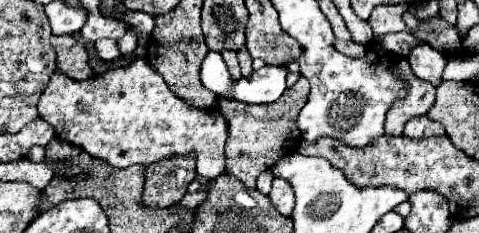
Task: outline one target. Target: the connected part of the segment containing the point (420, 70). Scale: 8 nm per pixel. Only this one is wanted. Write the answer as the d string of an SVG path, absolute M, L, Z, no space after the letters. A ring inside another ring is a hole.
M420 43L420 45L412 47L410 55L408 55L408 63L410 63L414 75L418 75L420 79L430 81L432 85L442 83L442 71L446 65L446 55L432 49L428 43Z

